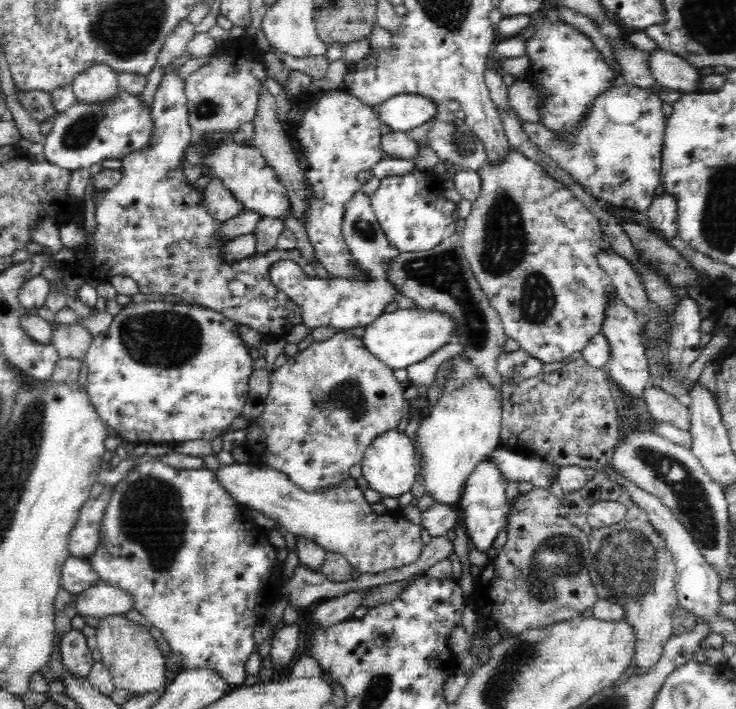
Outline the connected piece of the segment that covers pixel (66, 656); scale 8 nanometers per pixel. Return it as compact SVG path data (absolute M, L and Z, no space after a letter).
M72 628L61 638L59 646L63 668L80 678L87 678L95 663L86 645L86 638L80 629Z

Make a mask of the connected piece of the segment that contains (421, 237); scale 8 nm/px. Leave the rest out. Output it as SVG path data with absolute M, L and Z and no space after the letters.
M412 169L402 176L391 176L381 179L380 187L370 196L371 207L375 212L378 224L385 232L387 240L398 248L399 252L427 251L438 246L445 238L455 234L458 222L458 205L444 197L444 181L432 170Z

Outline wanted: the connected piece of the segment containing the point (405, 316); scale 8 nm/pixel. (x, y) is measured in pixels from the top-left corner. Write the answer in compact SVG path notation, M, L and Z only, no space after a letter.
M419 307L399 308L395 312L384 313L374 323L368 324L361 340L371 355L378 357L392 370L400 370L428 358L437 349L452 342L451 339L455 336L454 323L450 316L442 312Z

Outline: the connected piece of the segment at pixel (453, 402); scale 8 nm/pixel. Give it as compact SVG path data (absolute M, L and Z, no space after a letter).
M475 377L474 380L459 385L452 392L440 395L436 406L430 409L428 416L424 416L421 419L416 430L416 439L413 440L415 465L417 464L417 459L421 460L418 478L422 480L425 492L434 499L433 504L456 508L472 470L490 452L494 452L500 446L499 439L502 422L502 400L500 394L497 394L497 389L485 377Z

